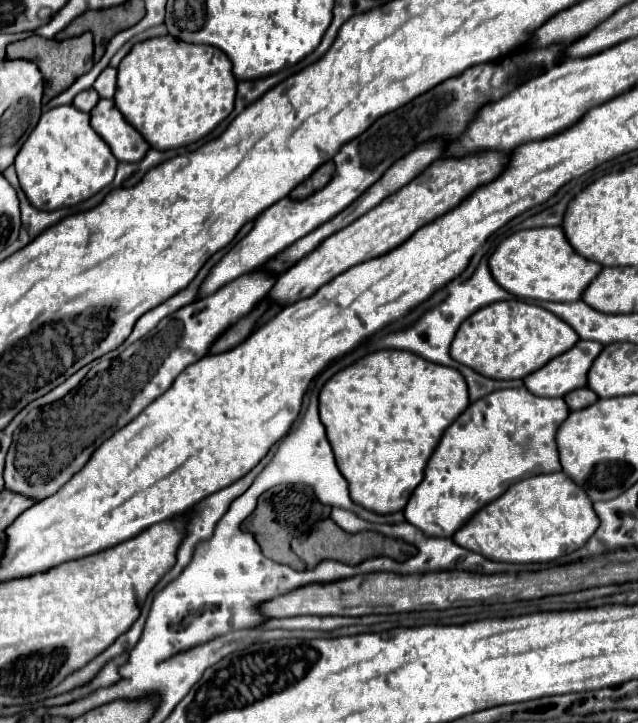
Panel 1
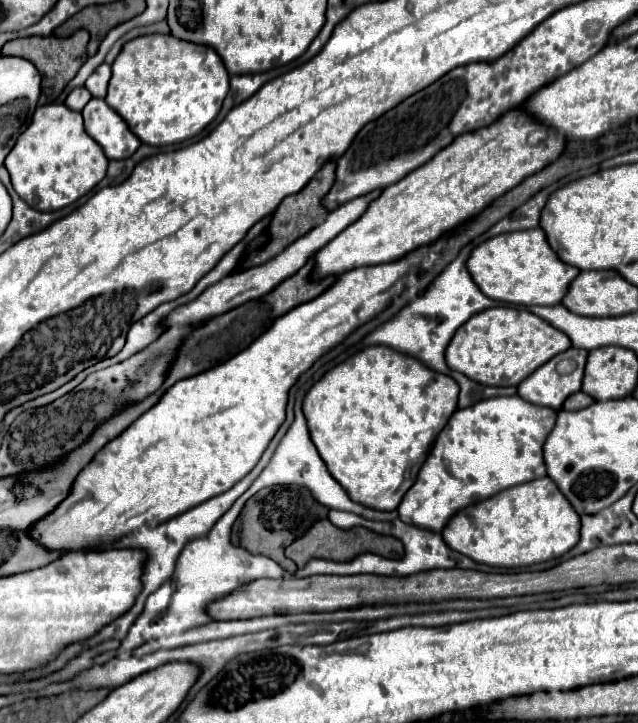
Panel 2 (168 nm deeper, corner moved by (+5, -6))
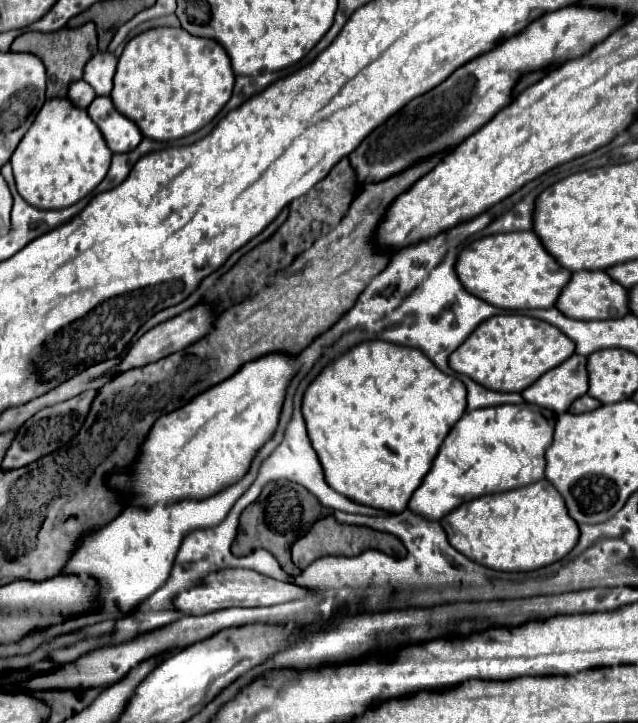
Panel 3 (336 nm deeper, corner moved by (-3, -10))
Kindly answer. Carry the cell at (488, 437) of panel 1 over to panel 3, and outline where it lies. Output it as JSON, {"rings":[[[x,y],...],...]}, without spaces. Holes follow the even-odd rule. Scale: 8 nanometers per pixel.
{"rings":[[[530,403],[466,411],[448,433],[448,439],[444,439],[432,469],[414,491],[408,509],[424,519],[440,521],[444,515],[472,499],[542,481],[546,477],[544,453],[552,443],[554,425],[556,415],[552,411]]]}

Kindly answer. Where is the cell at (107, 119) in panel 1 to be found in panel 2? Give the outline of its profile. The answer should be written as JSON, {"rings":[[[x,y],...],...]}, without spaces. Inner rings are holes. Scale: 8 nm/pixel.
{"rings":[[[90,99],[82,109],[82,117],[88,135],[100,143],[108,159],[128,159],[142,143],[104,99]]]}

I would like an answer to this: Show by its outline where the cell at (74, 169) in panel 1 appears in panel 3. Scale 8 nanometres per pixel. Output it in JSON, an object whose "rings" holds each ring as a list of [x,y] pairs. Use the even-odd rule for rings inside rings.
{"rings":[[[50,99],[36,115],[32,127],[16,147],[10,165],[18,193],[38,209],[66,209],[86,195],[108,175],[112,151],[100,129],[84,109],[74,107],[68,99]]]}

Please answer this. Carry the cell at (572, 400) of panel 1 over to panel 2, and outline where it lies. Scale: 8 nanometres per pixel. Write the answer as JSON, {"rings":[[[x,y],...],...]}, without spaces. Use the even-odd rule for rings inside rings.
{"rings":[[[578,391],[578,393],[570,395],[570,397],[564,401],[562,409],[566,409],[566,411],[576,411],[576,409],[584,409],[584,407],[588,407],[588,405],[592,405],[592,403],[594,403],[594,399],[592,399],[590,395]]]}

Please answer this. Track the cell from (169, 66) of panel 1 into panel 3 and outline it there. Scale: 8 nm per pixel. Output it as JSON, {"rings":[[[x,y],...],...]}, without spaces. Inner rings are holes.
{"rings":[[[158,27],[128,41],[118,59],[110,97],[114,107],[132,119],[144,137],[176,141],[208,125],[230,99],[232,87],[234,71],[218,41],[194,37],[184,29]]]}

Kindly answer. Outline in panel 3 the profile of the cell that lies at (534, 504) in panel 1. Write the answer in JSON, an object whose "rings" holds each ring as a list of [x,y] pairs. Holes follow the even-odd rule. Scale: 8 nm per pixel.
{"rings":[[[546,479],[506,493],[472,499],[440,523],[454,549],[496,571],[534,571],[552,565],[572,551],[580,535],[578,523],[564,507],[564,499]]]}

